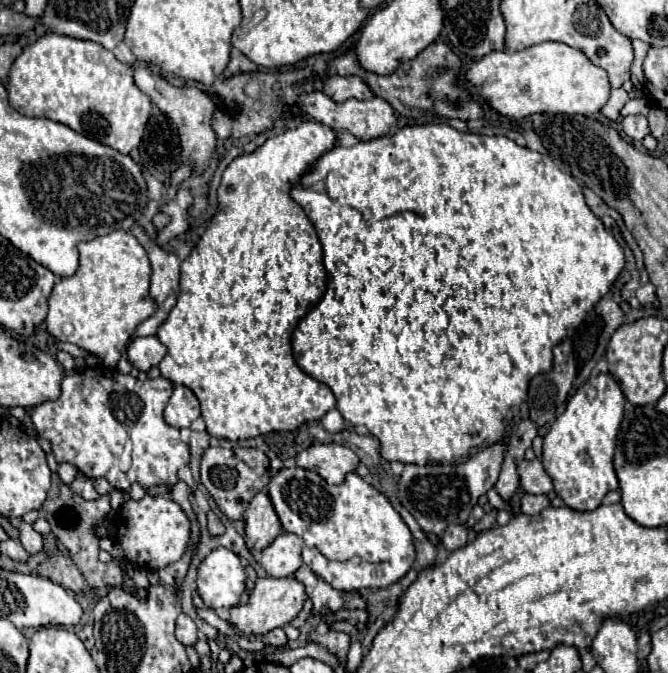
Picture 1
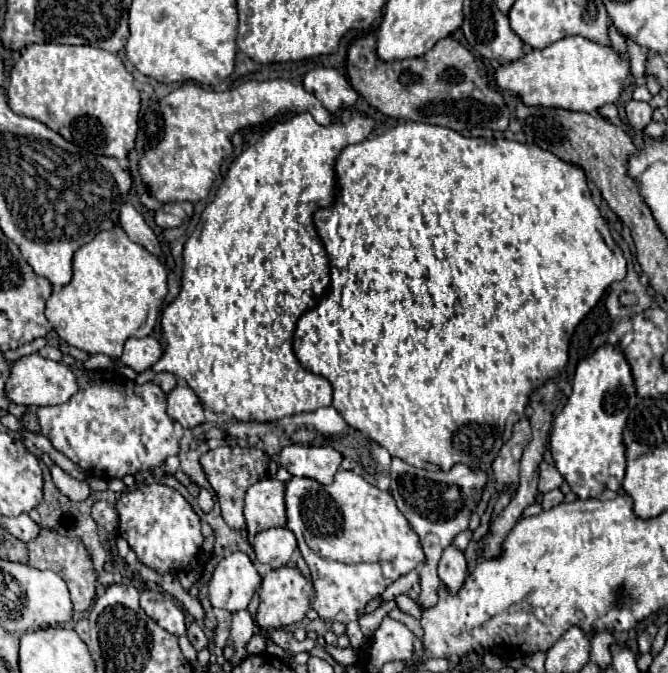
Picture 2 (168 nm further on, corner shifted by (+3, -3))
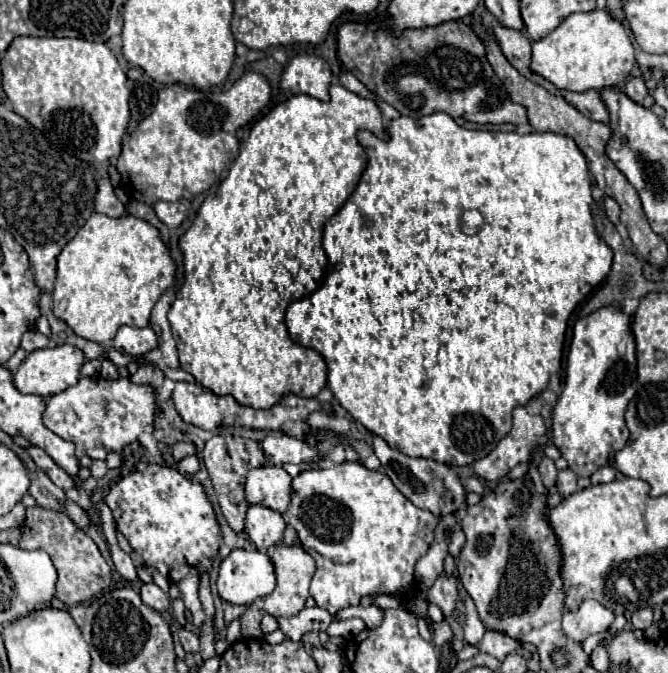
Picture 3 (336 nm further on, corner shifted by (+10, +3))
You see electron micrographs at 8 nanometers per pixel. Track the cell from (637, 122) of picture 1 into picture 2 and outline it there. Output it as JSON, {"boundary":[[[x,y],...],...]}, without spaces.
{"boundary":[[[630,100],[626,104],[626,114],[628,114],[628,120],[630,124],[636,128],[636,130],[644,130],[644,126],[652,120],[652,106],[648,102],[636,102],[636,100]]]}

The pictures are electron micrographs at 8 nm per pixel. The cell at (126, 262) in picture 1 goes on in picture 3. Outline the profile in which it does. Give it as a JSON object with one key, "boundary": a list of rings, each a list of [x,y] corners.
{"boundary":[[[93,214],[77,236],[61,250],[57,258],[57,280],[53,288],[53,314],[63,320],[79,338],[111,346],[113,336],[119,326],[147,326],[151,308],[159,296],[173,286],[175,264],[169,256],[169,250],[159,238],[159,230],[145,220],[135,216],[109,218],[105,214]]]}

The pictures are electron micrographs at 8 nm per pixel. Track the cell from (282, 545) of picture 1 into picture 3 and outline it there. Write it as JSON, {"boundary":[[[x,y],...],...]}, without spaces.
{"boundary":[[[249,506],[245,518],[245,532],[259,552],[267,552],[271,546],[281,544],[285,520],[279,512],[265,506]]]}

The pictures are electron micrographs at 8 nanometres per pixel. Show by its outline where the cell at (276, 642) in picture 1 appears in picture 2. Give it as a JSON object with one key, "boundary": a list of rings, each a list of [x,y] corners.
{"boundary":[[[270,630],[270,640],[274,644],[278,644],[280,648],[286,648],[286,650],[292,650],[292,652],[304,652],[304,650],[312,650],[314,648],[314,640],[306,638],[304,642],[298,642],[290,630]]]}

